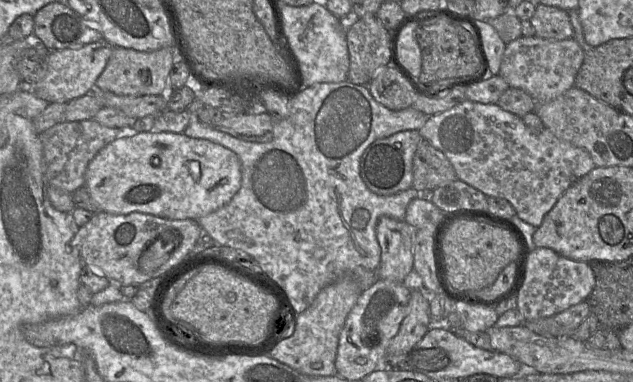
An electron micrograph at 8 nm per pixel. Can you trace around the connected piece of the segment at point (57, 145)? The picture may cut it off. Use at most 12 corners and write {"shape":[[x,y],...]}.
{"shape":[[94,119],[41,133],[49,187],[85,186],[90,161],[124,131]]}

